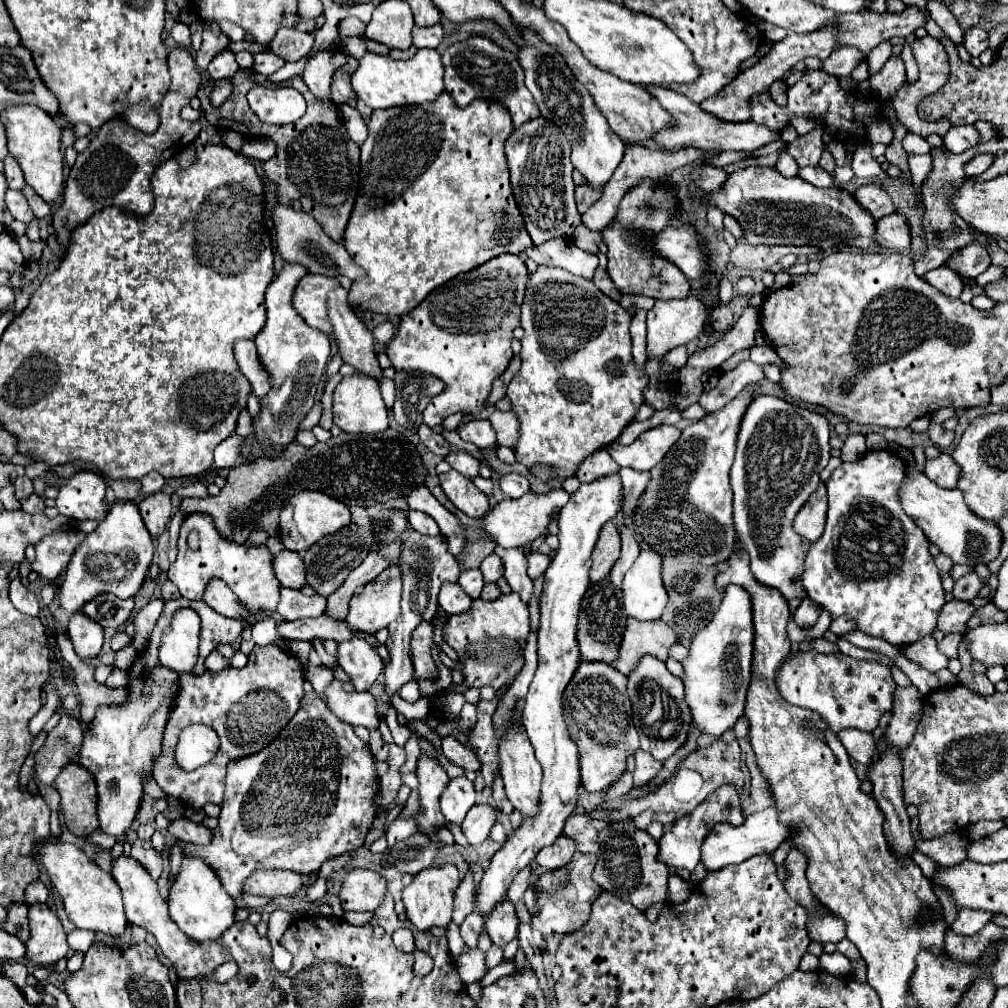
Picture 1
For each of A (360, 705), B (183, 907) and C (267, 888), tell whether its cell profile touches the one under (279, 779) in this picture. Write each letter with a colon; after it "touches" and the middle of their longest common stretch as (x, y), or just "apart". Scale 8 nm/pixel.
A: touches (333, 713)
B: touches (215, 872)
C: touches (271, 868)

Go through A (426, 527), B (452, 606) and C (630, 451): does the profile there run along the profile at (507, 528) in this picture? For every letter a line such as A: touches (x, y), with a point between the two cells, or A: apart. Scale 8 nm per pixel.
A: apart
B: apart
C: apart

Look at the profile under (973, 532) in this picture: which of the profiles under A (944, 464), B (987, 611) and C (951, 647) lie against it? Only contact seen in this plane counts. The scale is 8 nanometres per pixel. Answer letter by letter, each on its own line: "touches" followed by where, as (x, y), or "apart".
A: touches (937, 483)
B: apart
C: apart

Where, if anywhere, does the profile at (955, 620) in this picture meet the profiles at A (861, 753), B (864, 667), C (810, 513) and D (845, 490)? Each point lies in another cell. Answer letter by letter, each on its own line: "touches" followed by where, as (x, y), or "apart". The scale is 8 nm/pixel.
A: apart
B: apart
C: apart
D: touches (938, 614)

